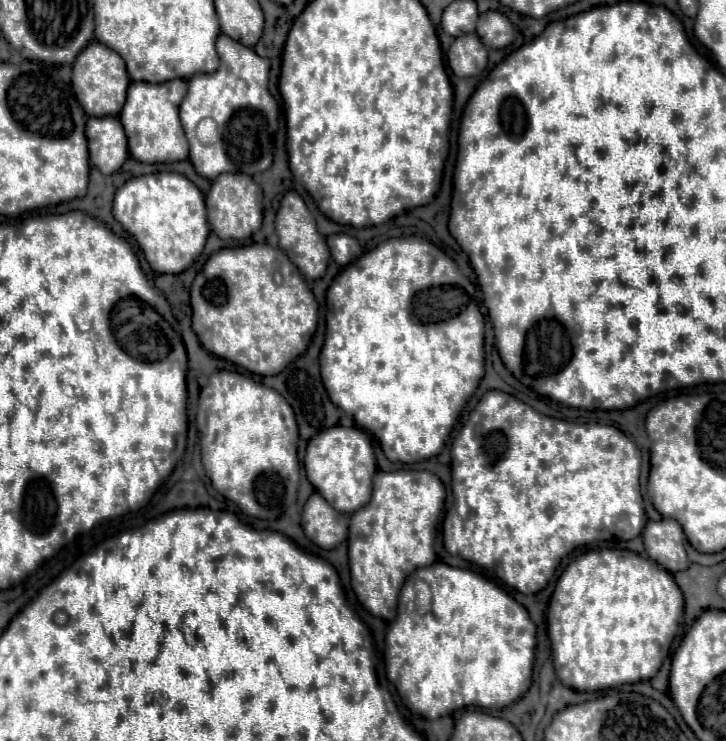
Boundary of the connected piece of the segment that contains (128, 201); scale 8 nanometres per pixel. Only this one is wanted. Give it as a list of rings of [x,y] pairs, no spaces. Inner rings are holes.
[[[156,172],[128,180],[114,196],[114,218],[142,248],[152,270],[180,274],[202,254],[208,238],[204,194],[178,172]]]

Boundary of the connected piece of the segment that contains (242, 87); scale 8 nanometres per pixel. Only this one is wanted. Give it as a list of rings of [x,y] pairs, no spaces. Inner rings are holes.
[[[220,34],[216,42],[220,68],[212,74],[196,74],[188,80],[188,94],[180,104],[180,120],[190,144],[189,160],[196,172],[208,180],[220,172],[242,172],[254,176],[272,164],[272,130],[278,128],[278,102],[268,90],[270,60],[258,56],[252,48]],[[212,118],[218,124],[222,140],[218,144],[202,144],[196,138],[200,120]]]

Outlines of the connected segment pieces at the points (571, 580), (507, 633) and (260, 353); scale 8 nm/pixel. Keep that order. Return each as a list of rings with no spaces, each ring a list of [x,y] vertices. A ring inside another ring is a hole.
[[[594,548],[594,550],[580,554],[566,566],[562,576],[558,578],[556,590],[554,590],[554,594],[550,598],[550,606],[548,606],[548,638],[552,642],[552,658],[554,658],[554,668],[556,668],[560,682],[578,692],[598,692],[598,690],[608,690],[608,688],[616,688],[622,684],[632,684],[632,682],[642,682],[642,680],[654,678],[656,672],[660,670],[664,658],[670,652],[670,646],[678,632],[682,614],[684,614],[684,596],[682,596],[680,588],[676,586],[672,574],[666,572],[664,568],[660,568],[656,562],[652,562],[636,552],[630,552],[630,550],[620,550],[620,554],[618,554],[612,548]]]
[[[434,562],[430,566],[418,568],[412,577],[406,580],[399,596],[397,606],[397,615],[392,625],[389,626],[388,634],[386,634],[386,670],[388,670],[388,680],[396,686],[402,702],[406,704],[406,708],[422,718],[430,718],[436,720],[440,716],[452,714],[454,710],[466,708],[466,706],[480,706],[480,708],[496,708],[496,710],[504,710],[510,704],[514,704],[516,700],[520,700],[530,684],[532,684],[532,664],[534,664],[534,648],[536,648],[536,624],[530,620],[528,610],[518,604],[512,596],[508,596],[498,584],[486,580],[484,576],[478,576],[470,570],[462,568],[452,568],[444,562]]]
[[[268,244],[222,248],[220,252],[208,258],[202,272],[192,282],[190,288],[192,330],[196,332],[202,346],[214,356],[226,358],[232,364],[238,364],[254,374],[262,376],[278,374],[308,348],[312,334],[316,332],[318,302],[314,298],[312,308],[312,298],[314,294],[302,280],[298,268],[288,260],[288,256],[284,256],[284,252],[280,252],[280,248],[270,248]]]

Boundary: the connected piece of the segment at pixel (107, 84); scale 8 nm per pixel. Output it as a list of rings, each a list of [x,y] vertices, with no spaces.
[[[96,40],[80,52],[72,66],[72,90],[88,116],[118,116],[126,100],[128,84],[130,78],[122,56]]]

